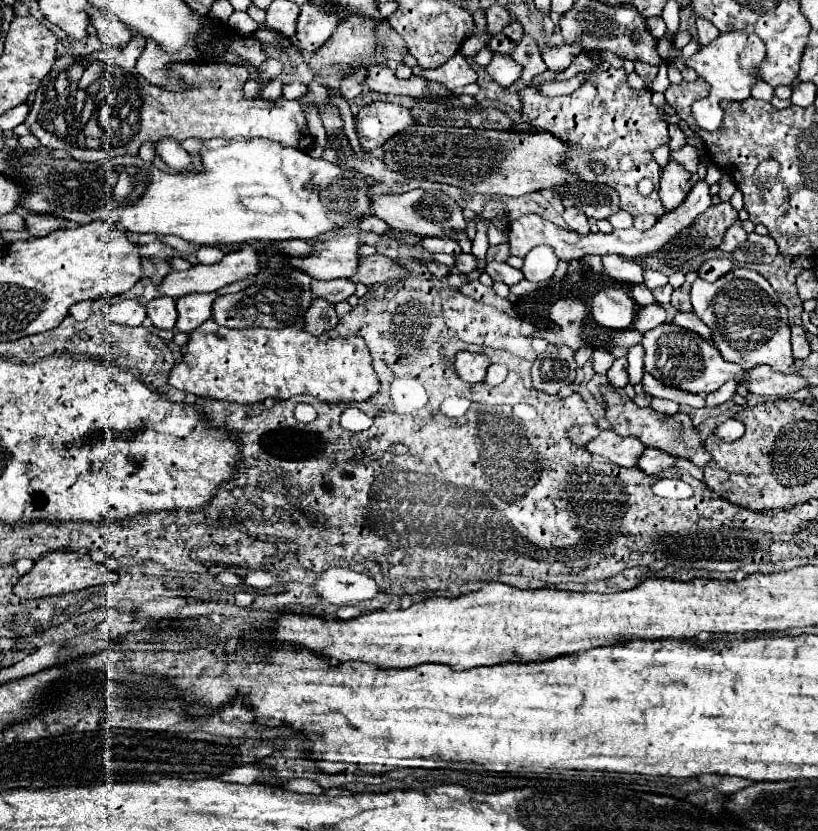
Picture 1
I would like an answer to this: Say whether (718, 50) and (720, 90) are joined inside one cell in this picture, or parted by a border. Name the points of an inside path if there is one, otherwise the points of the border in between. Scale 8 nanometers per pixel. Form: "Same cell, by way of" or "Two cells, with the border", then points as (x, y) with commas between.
Same cell, by way of (727, 69)

